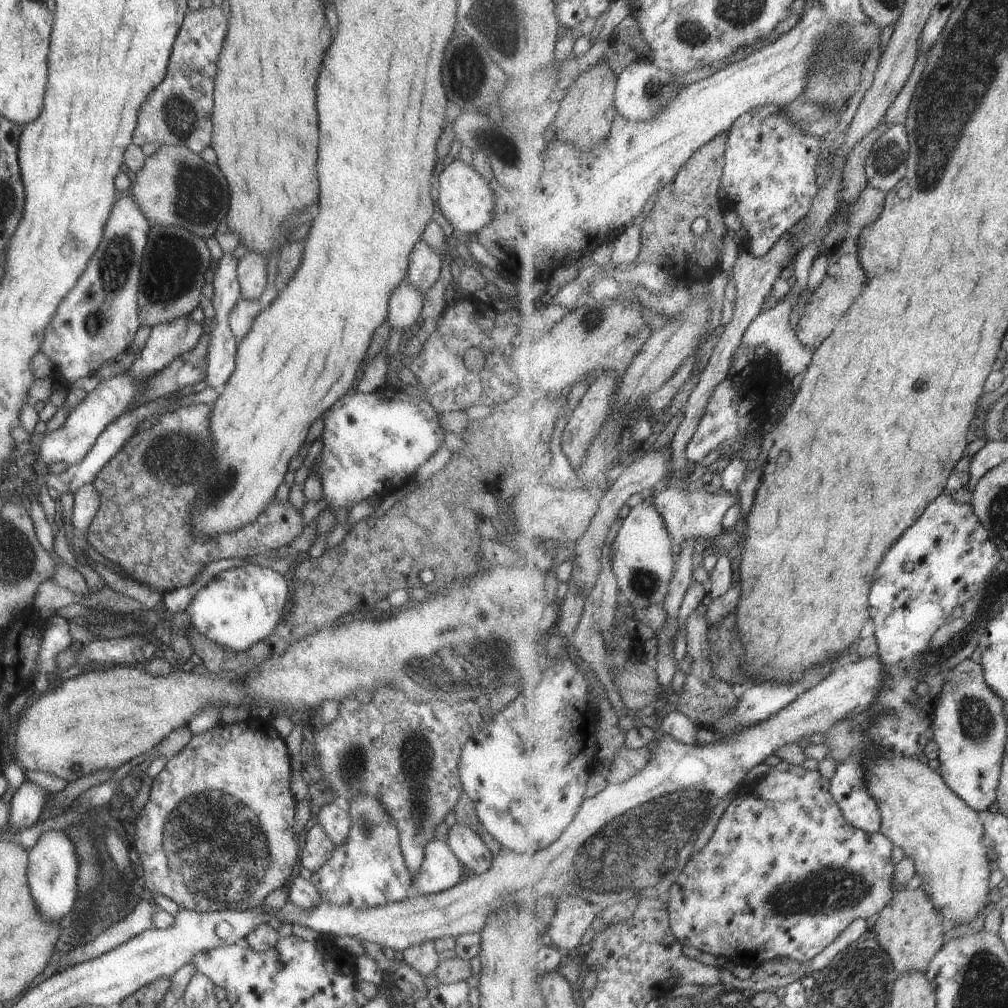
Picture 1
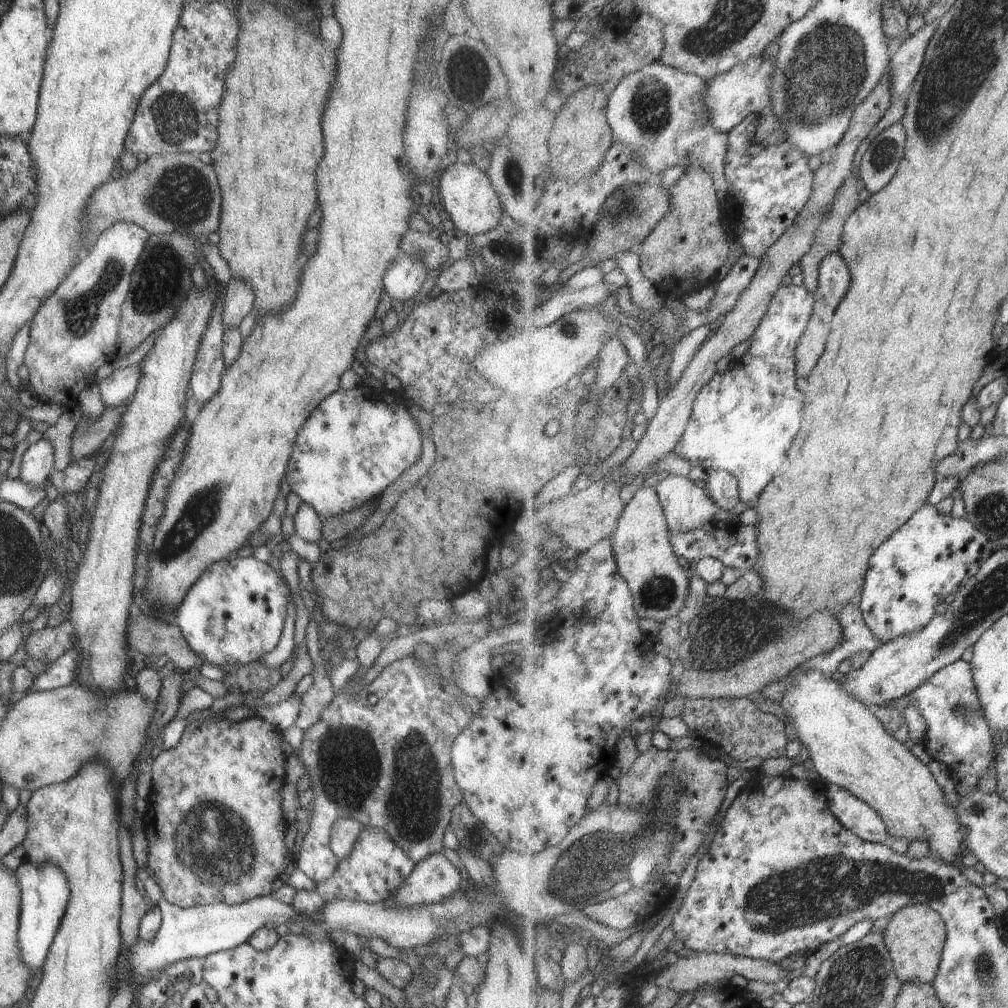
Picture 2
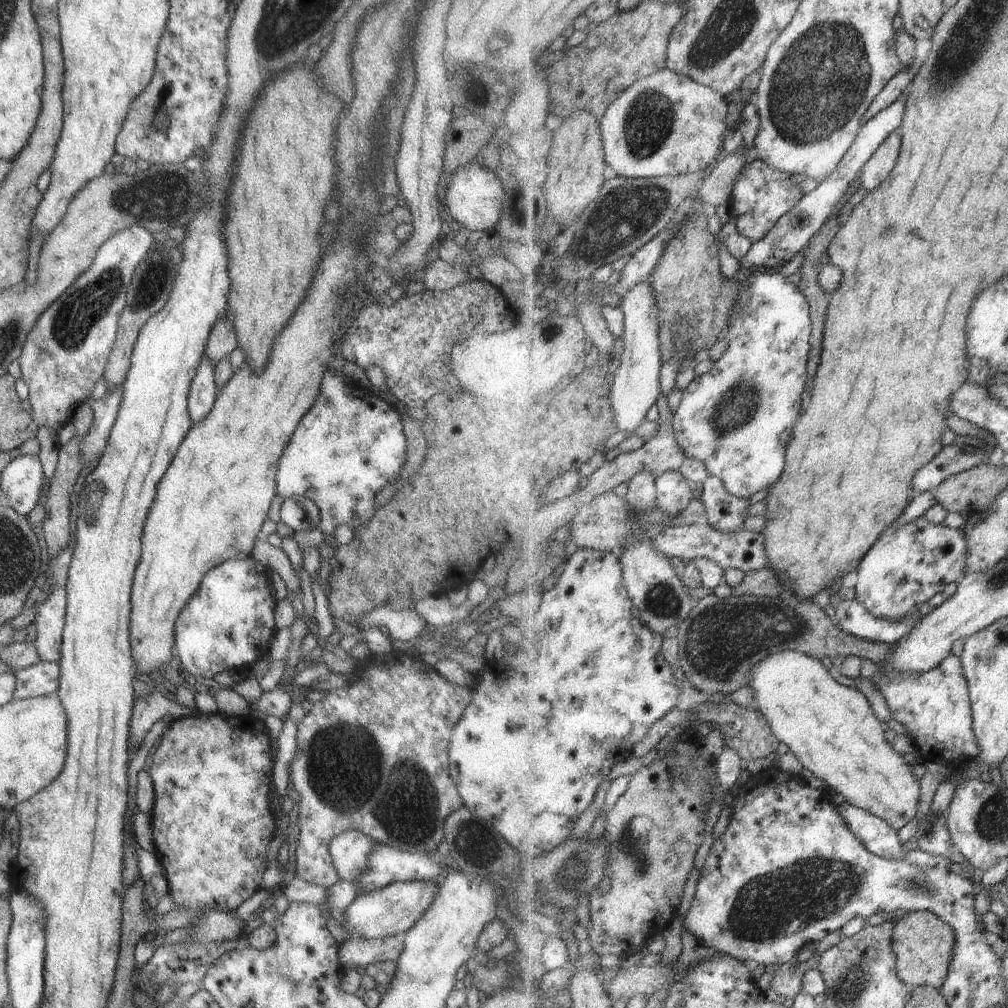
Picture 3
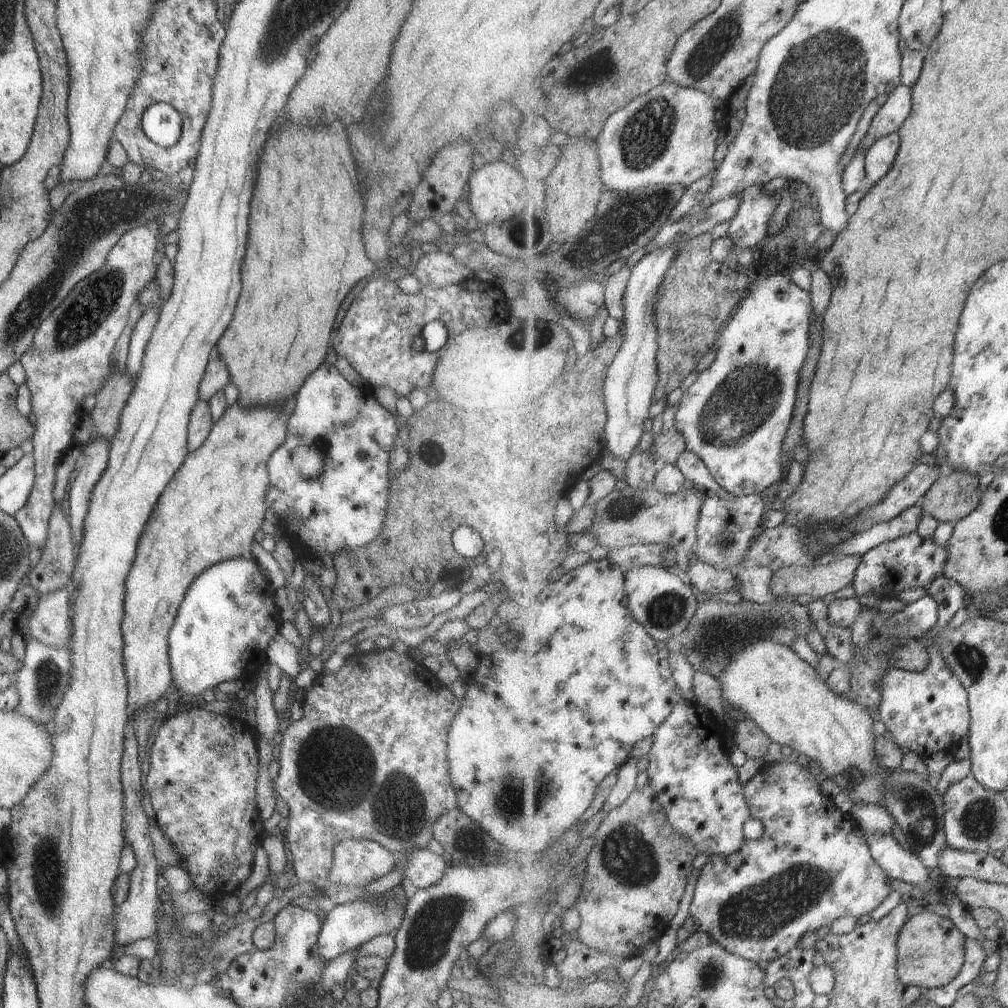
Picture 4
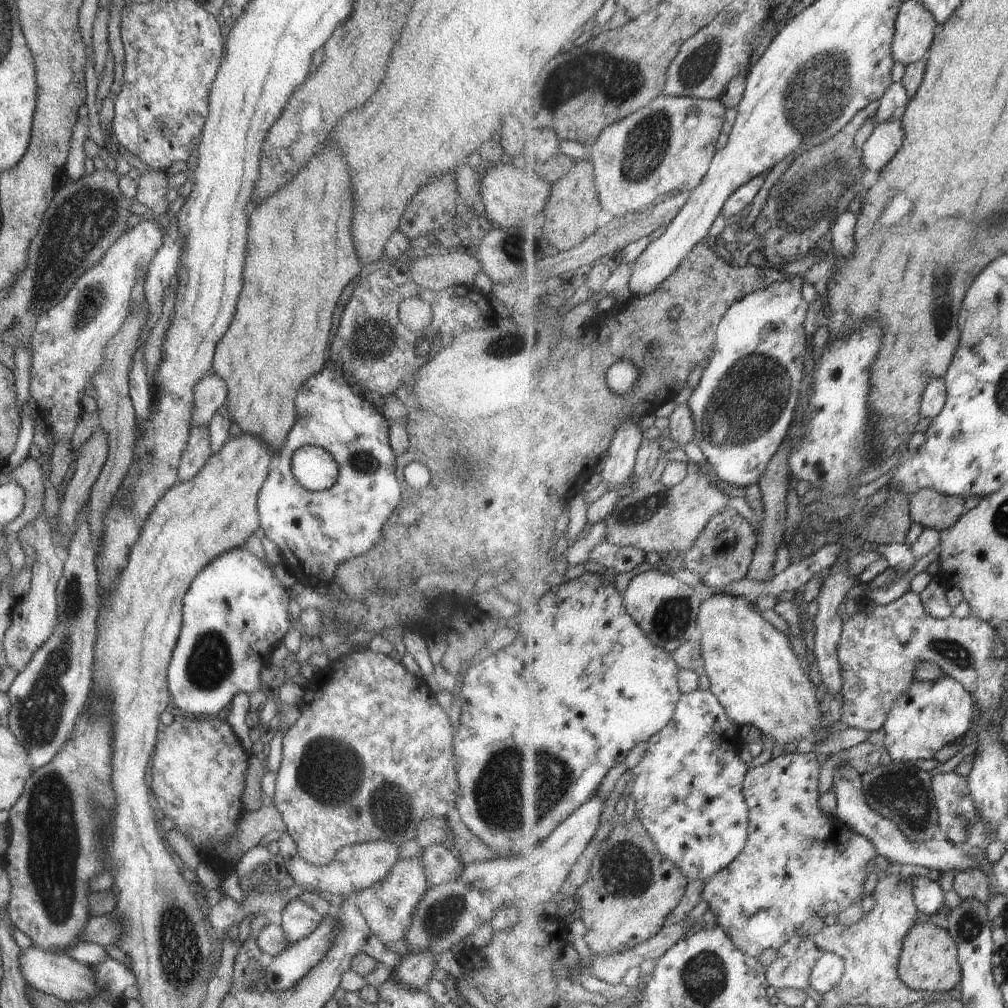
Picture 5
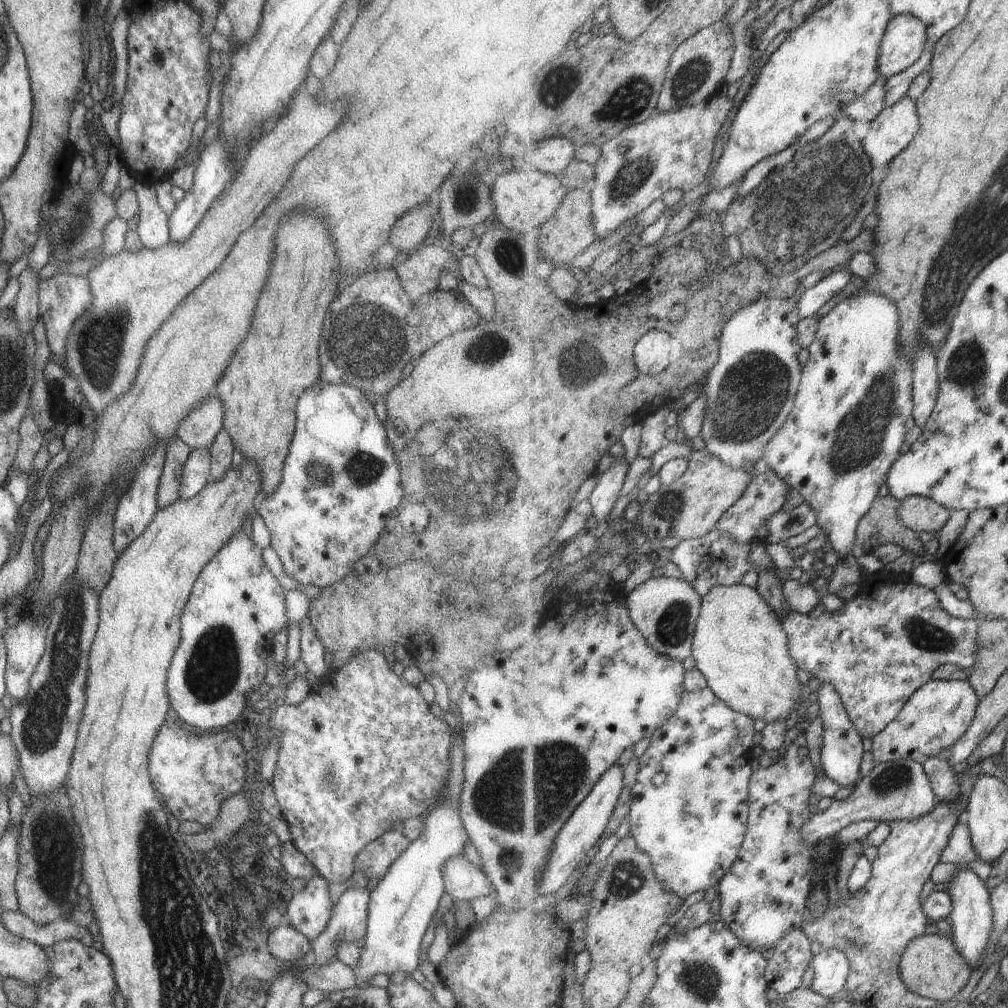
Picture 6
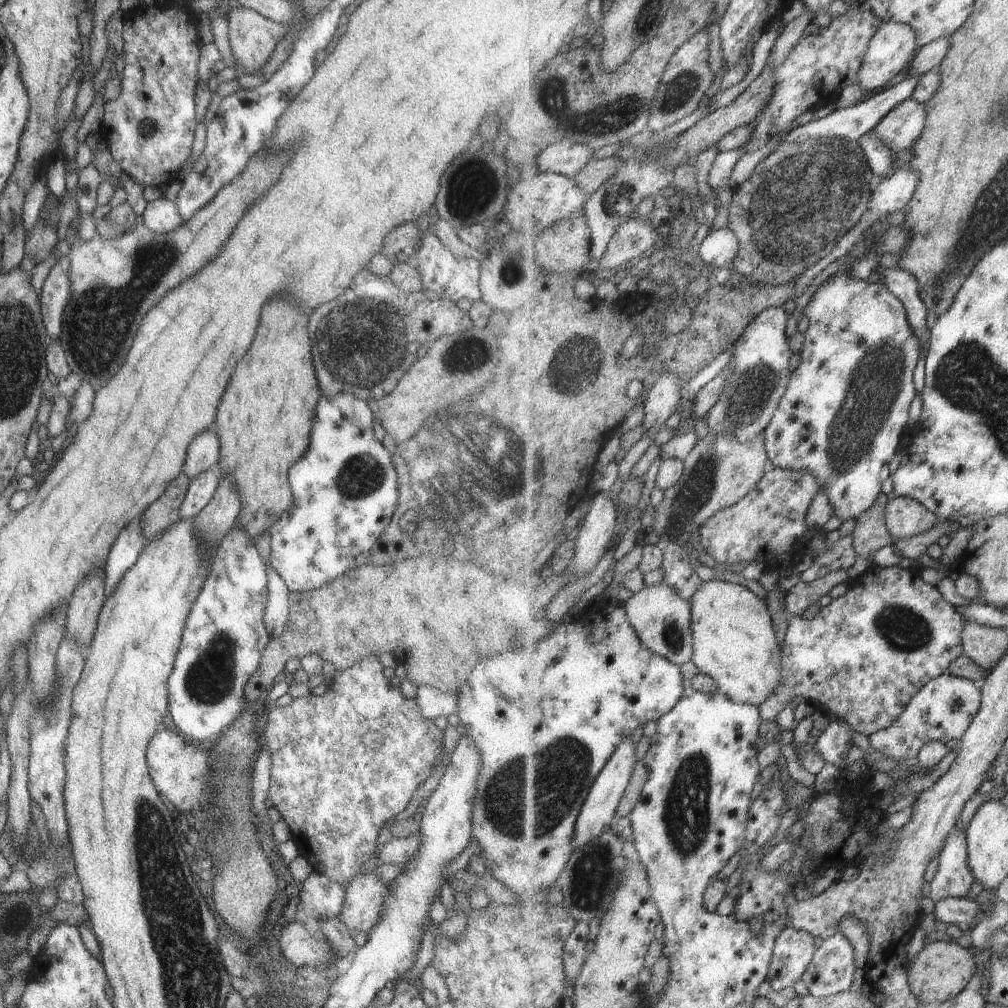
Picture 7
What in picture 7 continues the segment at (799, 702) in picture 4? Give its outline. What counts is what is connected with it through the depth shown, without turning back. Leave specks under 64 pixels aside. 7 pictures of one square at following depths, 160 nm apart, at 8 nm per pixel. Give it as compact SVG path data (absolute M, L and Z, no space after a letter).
M703 581L692 601L694 657L701 673L711 676L733 702L760 708L781 684L781 646L767 604L741 584Z

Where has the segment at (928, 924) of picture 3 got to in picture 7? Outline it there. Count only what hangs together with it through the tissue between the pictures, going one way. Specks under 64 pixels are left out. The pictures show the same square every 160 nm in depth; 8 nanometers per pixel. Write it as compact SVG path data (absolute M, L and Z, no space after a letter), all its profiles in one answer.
M934 941L926 945L911 962L908 969L910 987L923 1004L944 1003L958 997L981 966L980 960L973 956L971 947L964 948L951 941Z

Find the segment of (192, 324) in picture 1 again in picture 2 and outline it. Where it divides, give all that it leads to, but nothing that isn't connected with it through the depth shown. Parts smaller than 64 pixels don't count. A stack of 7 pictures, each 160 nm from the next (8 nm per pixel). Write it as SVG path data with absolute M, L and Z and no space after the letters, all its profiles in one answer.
M136 363L121 369L114 369L101 379L96 387L104 407L114 407L133 396L140 377L140 366Z

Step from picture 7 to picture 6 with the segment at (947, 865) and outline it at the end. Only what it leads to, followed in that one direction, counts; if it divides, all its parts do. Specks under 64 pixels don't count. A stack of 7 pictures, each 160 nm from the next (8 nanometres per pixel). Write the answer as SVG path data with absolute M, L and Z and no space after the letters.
M966 865L957 867L956 876L949 883L949 894L953 901L952 913L948 922L951 925L952 941L961 956L975 970L988 950L994 934L994 908L990 901L990 891L986 882L981 880L973 870L967 870Z

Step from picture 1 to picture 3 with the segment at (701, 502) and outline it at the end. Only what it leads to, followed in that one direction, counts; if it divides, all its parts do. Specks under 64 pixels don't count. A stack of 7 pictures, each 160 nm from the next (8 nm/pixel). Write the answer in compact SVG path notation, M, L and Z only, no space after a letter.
M669 470L656 477L658 488L657 508L667 515L679 516L697 498L698 489L689 482L680 470Z

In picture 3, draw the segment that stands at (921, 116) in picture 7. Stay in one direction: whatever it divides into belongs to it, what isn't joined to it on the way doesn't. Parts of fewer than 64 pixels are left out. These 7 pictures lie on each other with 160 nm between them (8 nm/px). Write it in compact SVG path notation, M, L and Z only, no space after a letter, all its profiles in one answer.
M898 131L891 133L879 150L865 163L860 184L868 191L879 188L889 178L893 168L899 160L899 148L901 148L901 134Z

